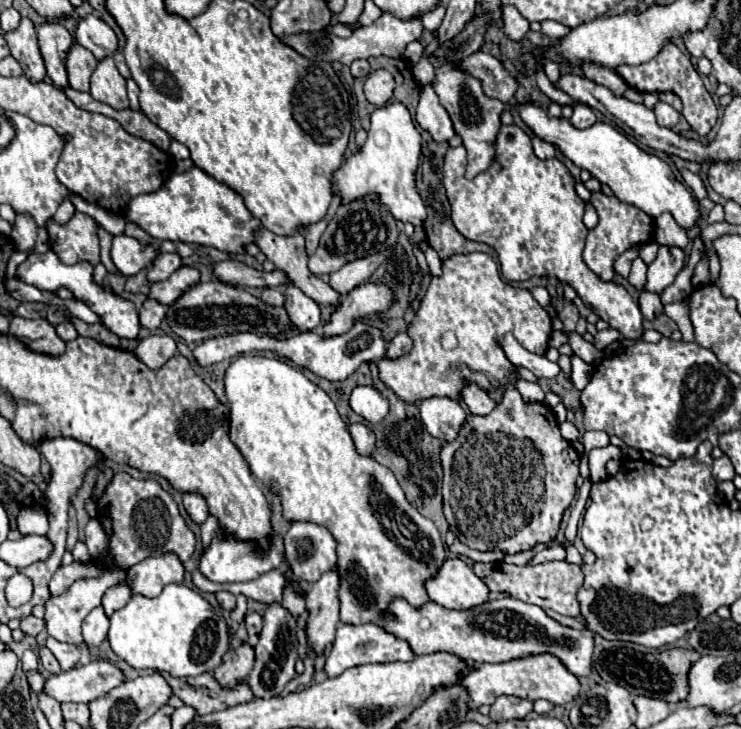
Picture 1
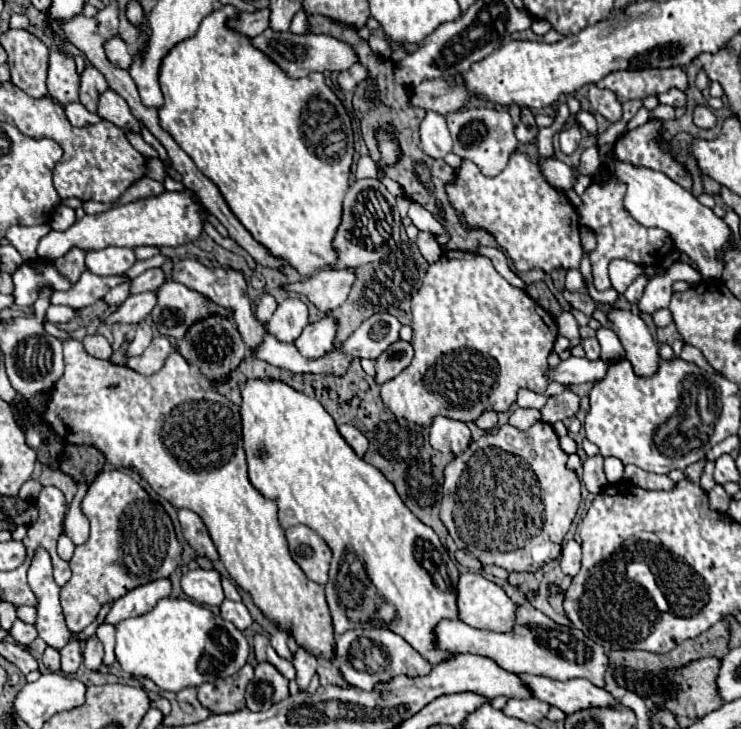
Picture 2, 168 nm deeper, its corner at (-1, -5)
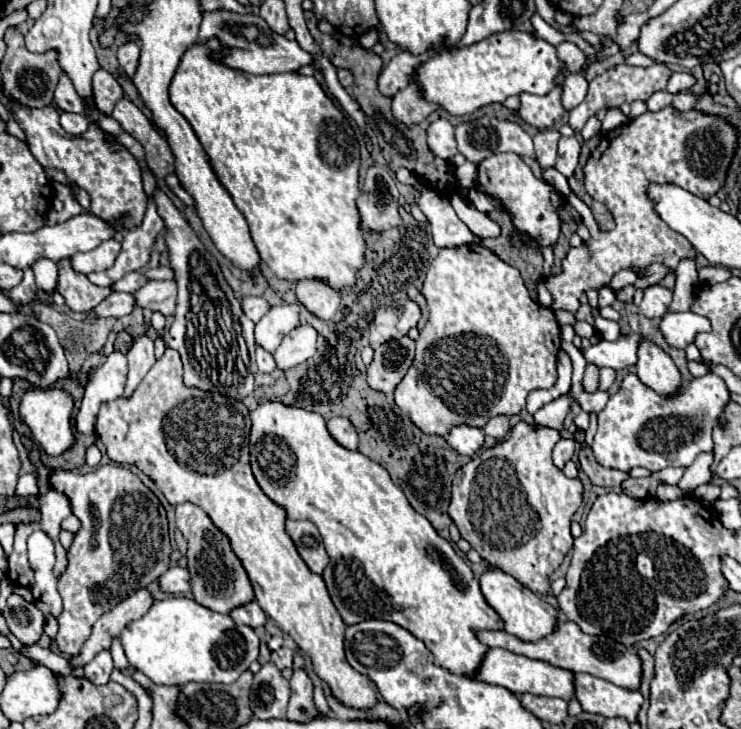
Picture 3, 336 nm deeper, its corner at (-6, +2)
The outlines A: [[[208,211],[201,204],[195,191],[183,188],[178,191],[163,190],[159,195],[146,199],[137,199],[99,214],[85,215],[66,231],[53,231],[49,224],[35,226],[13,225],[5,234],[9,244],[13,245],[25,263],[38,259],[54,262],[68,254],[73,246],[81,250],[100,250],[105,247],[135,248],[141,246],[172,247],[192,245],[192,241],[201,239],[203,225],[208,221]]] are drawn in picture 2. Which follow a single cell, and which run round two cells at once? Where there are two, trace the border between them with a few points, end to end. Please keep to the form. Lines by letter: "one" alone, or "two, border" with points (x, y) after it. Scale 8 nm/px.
A: two, border (52, 230), (38, 242), (35, 248), (38, 257)

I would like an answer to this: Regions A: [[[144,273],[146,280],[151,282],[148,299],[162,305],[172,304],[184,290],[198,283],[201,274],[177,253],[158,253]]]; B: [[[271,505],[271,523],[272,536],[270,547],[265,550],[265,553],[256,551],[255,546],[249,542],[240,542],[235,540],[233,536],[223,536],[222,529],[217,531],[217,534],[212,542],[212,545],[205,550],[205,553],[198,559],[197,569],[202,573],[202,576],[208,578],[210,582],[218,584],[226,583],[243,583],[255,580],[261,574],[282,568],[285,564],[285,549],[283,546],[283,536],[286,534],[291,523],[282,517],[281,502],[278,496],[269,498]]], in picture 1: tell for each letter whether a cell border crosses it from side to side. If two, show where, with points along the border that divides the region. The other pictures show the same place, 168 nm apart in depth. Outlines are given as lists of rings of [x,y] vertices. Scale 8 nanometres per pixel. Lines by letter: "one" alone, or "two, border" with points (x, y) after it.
A: two, border (185, 263), (163, 280), (151, 283)
B: one

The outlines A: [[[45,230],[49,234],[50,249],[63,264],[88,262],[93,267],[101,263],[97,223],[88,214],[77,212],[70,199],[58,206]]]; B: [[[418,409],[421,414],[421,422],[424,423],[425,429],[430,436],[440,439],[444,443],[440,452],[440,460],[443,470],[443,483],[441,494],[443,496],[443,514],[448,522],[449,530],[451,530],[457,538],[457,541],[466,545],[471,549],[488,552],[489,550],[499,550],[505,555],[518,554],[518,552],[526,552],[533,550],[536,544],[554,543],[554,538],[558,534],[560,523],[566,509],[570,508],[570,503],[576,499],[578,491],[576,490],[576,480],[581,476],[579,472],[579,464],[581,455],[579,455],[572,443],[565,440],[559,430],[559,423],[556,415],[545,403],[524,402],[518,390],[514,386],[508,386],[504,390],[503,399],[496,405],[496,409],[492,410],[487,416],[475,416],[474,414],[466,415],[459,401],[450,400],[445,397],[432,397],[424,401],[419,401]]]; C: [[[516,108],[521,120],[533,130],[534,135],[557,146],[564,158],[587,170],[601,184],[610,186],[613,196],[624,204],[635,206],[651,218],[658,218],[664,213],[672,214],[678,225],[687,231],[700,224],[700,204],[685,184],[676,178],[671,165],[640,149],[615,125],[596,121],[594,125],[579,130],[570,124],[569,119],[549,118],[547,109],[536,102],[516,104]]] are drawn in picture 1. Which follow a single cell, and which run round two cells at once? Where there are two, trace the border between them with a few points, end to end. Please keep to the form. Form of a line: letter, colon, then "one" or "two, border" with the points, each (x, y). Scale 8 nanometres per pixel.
A: two, border (76, 212), (62, 224), (52, 219)
B: two, border (467, 415), (455, 438), (444, 444)
C: one

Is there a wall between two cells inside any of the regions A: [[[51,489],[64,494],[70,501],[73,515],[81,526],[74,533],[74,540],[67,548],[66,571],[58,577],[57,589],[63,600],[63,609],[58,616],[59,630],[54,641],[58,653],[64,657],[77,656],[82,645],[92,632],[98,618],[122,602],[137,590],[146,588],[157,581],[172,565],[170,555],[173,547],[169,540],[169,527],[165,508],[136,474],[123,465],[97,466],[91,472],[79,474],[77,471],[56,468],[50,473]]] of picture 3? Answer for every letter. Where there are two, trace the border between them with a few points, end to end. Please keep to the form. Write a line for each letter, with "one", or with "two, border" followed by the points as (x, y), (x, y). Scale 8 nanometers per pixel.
A: one

